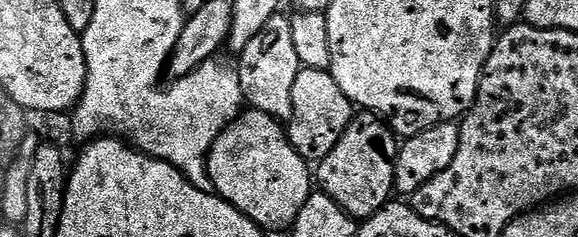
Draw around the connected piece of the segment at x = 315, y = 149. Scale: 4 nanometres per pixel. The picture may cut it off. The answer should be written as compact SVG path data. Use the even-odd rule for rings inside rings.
M303 68L298 73L298 78L294 81L292 90L292 115L286 121L286 130L290 145L309 164L319 164L338 145L342 133L352 123L354 118L354 105L338 89L338 81L334 81L331 71L322 69Z

